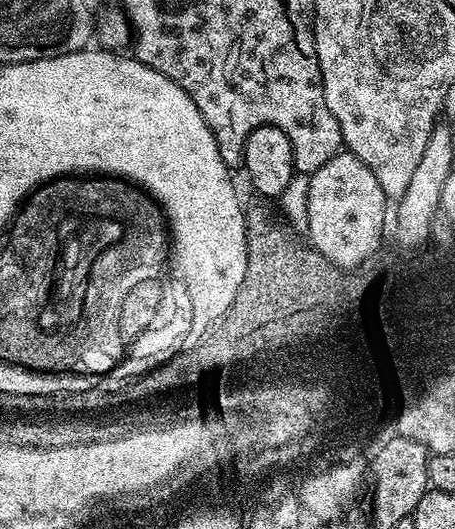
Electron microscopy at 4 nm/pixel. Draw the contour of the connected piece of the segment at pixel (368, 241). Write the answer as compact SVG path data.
M344 149L340 154L330 157L322 169L308 176L308 227L307 242L314 247L322 257L333 265L347 269L363 268L364 262L380 247L380 238L384 235L384 214L390 211L390 203L384 194L382 185L378 185L378 177L358 161L351 151Z

